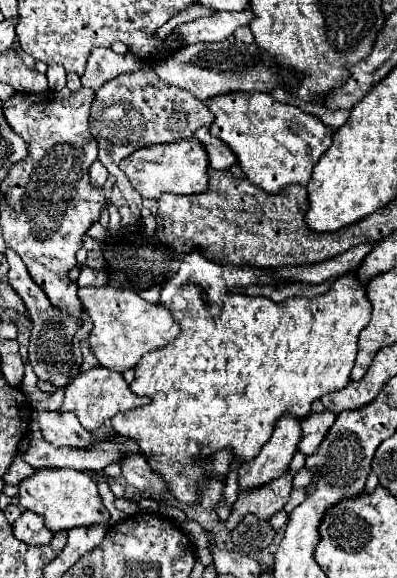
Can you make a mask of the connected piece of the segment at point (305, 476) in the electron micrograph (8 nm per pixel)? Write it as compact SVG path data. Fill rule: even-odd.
M303 467L293 477L293 488L298 489L308 486L311 483L313 476L312 471L308 471L308 469L304 469Z

